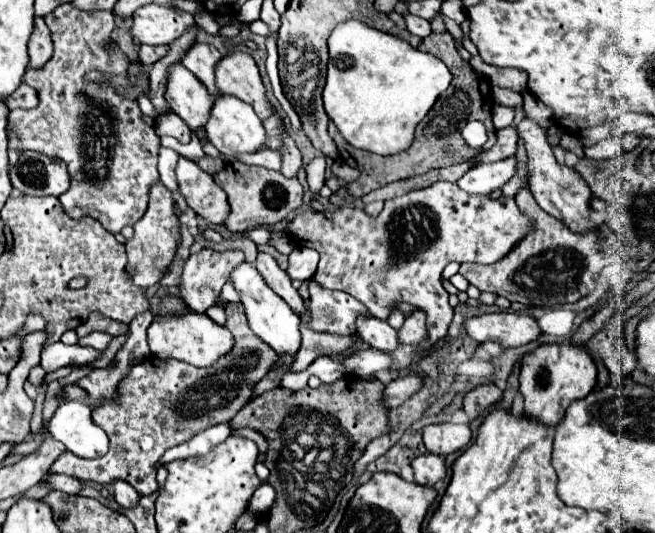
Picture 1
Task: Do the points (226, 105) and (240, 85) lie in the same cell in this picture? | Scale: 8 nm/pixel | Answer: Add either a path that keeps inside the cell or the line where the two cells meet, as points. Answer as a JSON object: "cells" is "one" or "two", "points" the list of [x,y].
{"cells":"two","points":[[221,94],[233,95],[235,98],[240,99],[240,101],[251,105],[256,115],[263,122]]}

